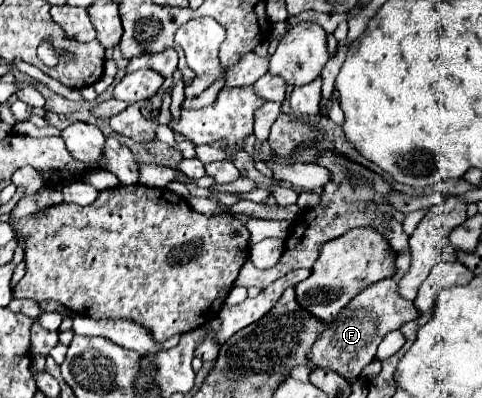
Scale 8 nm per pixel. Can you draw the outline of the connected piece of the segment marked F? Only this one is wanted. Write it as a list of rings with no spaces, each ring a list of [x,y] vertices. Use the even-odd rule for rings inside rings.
[[[381,279],[379,283],[367,287],[361,291],[341,313],[339,317],[329,325],[329,329],[317,339],[315,347],[307,353],[309,363],[321,369],[331,369],[343,375],[347,381],[355,381],[363,367],[369,365],[375,359],[377,345],[381,339],[393,331],[399,329],[403,323],[413,321],[419,317],[419,311],[413,301],[403,299],[399,295],[399,285],[397,281],[391,279]]]

